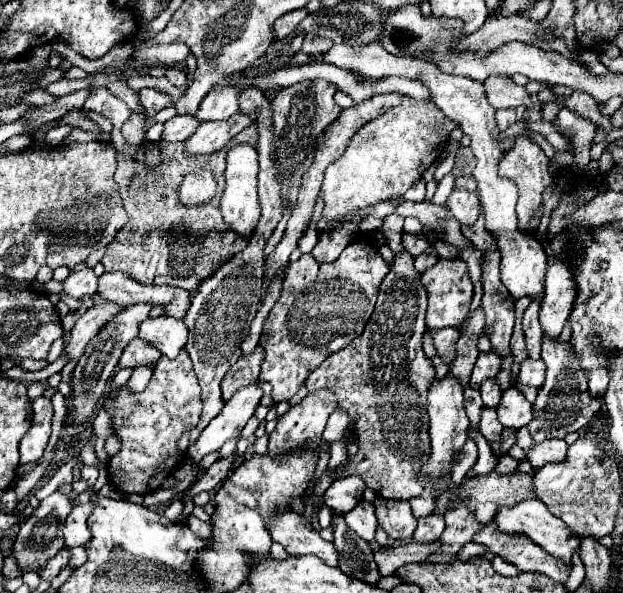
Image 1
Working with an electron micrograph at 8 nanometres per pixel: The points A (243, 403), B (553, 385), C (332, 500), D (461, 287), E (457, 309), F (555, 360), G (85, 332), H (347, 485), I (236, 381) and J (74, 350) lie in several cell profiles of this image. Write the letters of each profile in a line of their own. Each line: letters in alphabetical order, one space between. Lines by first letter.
A
B F
C H
D E
G J
I

